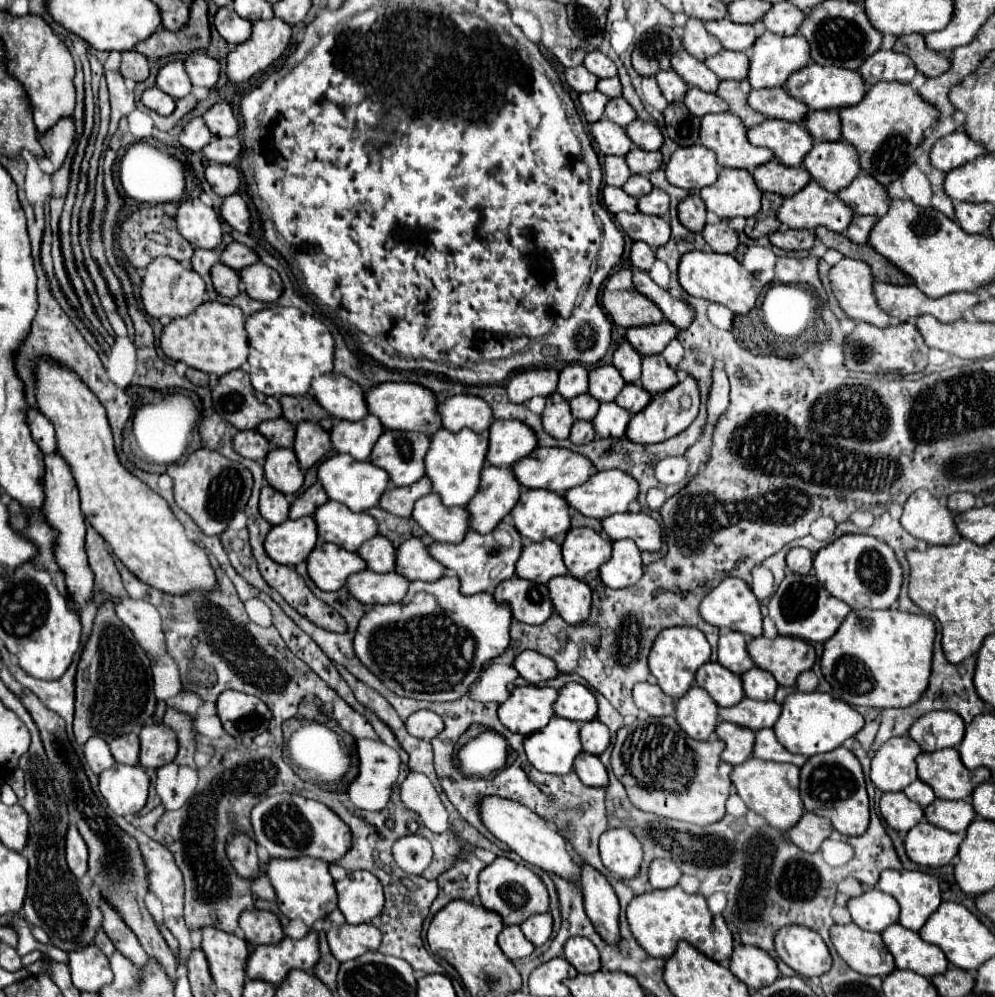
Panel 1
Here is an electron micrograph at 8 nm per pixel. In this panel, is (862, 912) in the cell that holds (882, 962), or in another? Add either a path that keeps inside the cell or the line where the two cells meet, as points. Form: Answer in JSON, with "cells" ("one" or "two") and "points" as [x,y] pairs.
{"cells":"two","points":[[854,923],[858,925],[858,927],[864,929],[864,931],[878,932],[881,934]]}

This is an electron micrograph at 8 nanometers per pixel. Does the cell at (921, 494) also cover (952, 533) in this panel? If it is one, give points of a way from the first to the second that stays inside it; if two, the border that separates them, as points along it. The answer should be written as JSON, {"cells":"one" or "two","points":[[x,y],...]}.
{"cells":"one","points":[[924,523]]}

